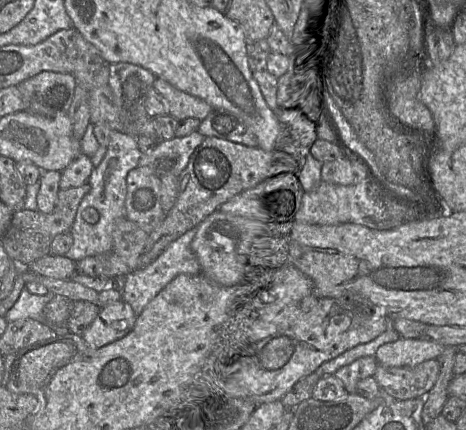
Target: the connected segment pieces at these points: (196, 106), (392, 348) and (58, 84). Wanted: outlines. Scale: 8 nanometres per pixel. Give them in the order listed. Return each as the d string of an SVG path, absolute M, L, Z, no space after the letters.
M156 77L153 88L166 100L169 114L178 121L190 117L203 120L210 112L207 102L177 89L165 79Z
M405 339L381 345L375 354L378 364L413 368L428 360L437 360L446 347L429 339Z
M42 71L17 85L27 111L45 117L68 112L76 79L72 73Z

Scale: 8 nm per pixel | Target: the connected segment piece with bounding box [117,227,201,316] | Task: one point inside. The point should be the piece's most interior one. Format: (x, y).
(138, 288)

